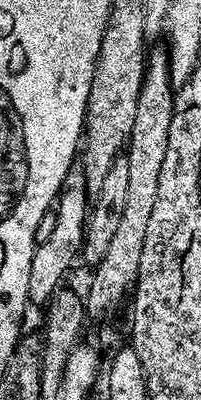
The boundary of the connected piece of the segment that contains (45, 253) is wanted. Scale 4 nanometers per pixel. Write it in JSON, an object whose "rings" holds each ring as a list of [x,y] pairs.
{"rings":[[[73,166],[66,174],[64,185],[60,188],[60,195],[54,204],[57,225],[47,237],[46,242],[37,244],[30,258],[30,282],[28,283],[29,305],[47,305],[48,299],[65,283],[64,275],[72,268],[72,263],[81,255],[84,243],[84,229],[88,223],[90,211],[90,197],[84,169]]]}

